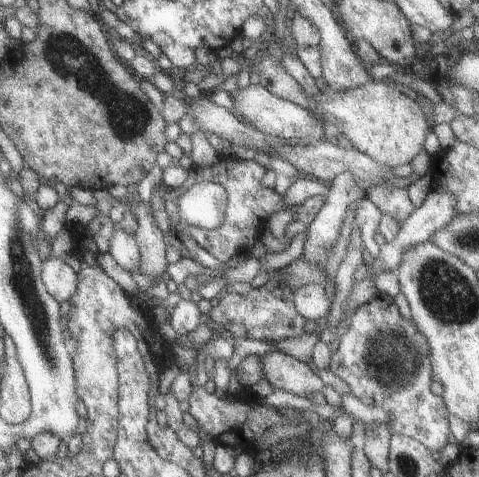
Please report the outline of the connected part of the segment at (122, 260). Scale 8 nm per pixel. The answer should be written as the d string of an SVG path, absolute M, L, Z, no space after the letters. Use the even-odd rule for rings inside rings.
M118 224L113 225L113 232L110 232L108 252L115 263L126 272L137 272L137 260L139 260L139 250L137 244L130 234L121 230Z

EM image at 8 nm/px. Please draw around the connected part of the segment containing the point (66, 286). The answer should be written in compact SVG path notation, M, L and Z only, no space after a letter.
M47 255L41 259L43 286L58 303L67 302L75 294L77 274L67 263Z

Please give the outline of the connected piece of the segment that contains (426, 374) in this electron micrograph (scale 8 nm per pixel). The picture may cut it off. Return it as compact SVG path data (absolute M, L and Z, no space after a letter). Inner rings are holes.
M380 292L361 304L349 320L349 326L333 345L333 355L328 368L337 378L341 378L351 393L361 404L381 408L389 420L386 425L392 434L401 434L417 440L430 450L440 451L446 445L448 429L447 415L444 402L429 389L431 380L431 366L429 366L429 350L425 338L415 328L412 320L403 318L393 303L393 297Z

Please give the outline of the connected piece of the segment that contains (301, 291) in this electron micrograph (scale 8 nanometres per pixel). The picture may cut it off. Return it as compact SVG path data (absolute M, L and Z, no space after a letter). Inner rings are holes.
M304 284L295 290L292 290L294 309L303 320L313 320L318 325L318 320L325 316L330 306L326 293L323 291L323 286L319 284Z

